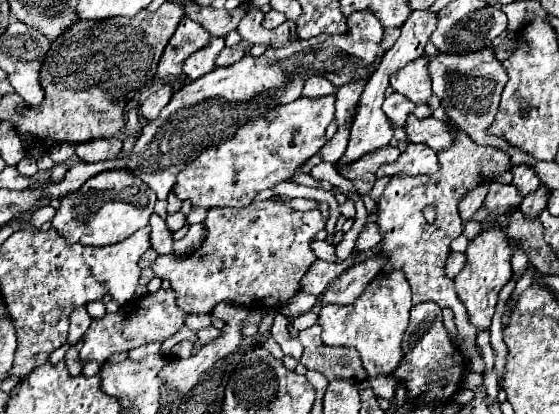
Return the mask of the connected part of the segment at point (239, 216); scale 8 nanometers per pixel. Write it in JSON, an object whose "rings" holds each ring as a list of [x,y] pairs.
{"rings":[[[280,200],[252,202],[246,208],[212,208],[206,216],[208,236],[204,244],[186,258],[178,258],[174,254],[158,256],[152,270],[158,278],[170,280],[172,290],[178,296],[178,306],[186,314],[208,314],[220,302],[236,302],[248,308],[278,308],[300,290],[302,276],[316,260],[310,244],[314,242],[314,234],[322,230],[324,224],[326,222],[322,220],[320,210],[298,212],[284,206]]]}

